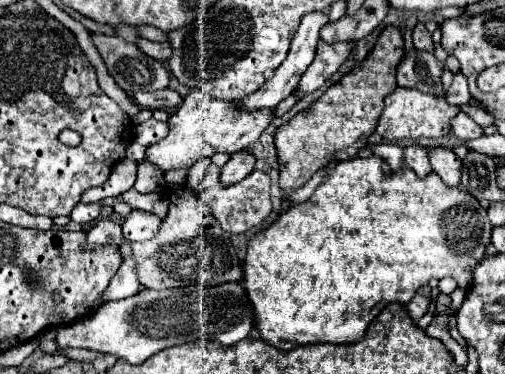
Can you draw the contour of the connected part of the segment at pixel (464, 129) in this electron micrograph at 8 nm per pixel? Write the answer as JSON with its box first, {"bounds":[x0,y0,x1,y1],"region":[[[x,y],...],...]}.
{"bounds":[451,112,483,140],"region":[[[459,112],[455,120],[451,120],[451,136],[461,140],[473,140],[483,134],[481,126],[477,126],[465,112]]]}

